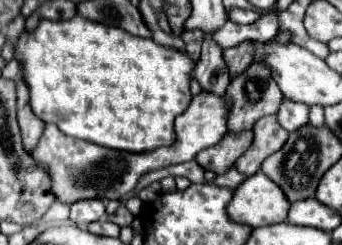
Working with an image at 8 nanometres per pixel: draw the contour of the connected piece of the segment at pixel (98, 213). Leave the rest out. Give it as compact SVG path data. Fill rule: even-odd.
M97 198L93 200L77 200L71 204L71 220L79 226L105 218L105 204Z

